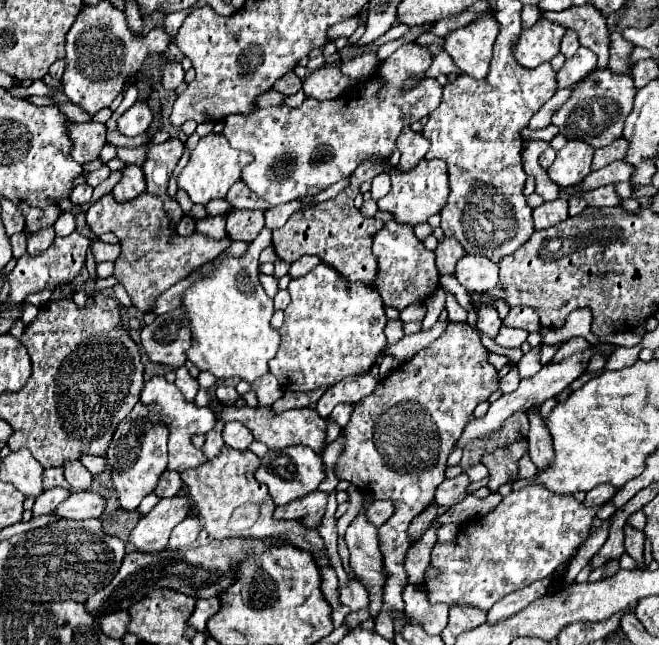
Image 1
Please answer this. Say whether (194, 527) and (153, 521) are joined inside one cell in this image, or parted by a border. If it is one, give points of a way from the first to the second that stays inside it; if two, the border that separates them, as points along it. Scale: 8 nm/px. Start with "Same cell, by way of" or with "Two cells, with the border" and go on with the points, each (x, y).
Two cells, with the border (168, 548), (167, 545), (169, 544), (172, 530), (180, 522), (183, 522), (184, 518), (191, 515)

